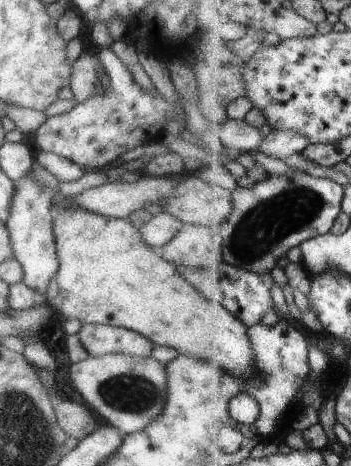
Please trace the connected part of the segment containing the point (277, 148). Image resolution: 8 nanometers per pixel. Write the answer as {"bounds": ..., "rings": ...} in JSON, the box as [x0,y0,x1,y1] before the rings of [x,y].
{"bounds":[259,130,311,160],"rings":[[[273,130],[259,150],[269,156],[287,160],[295,153],[303,154],[304,150],[311,144],[309,138],[297,131]]]}

